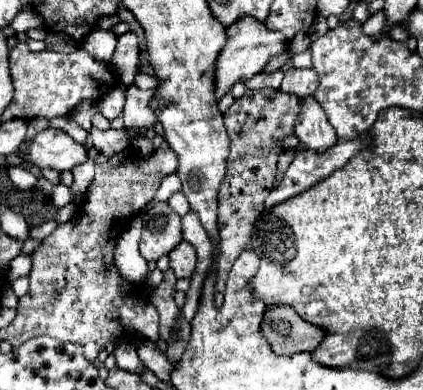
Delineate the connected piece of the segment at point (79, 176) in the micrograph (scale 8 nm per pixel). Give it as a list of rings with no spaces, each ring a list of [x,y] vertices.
[[[86,160],[84,164],[76,166],[76,170],[72,174],[74,174],[74,186],[72,186],[72,190],[76,194],[82,194],[90,186],[90,182],[94,180],[94,160]]]

